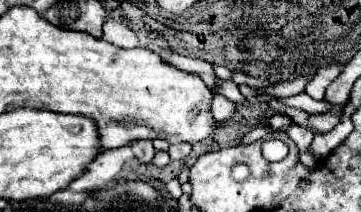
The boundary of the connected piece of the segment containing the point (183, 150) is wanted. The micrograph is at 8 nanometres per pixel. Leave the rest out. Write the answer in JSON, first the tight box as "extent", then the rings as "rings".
{"extent":[168,143,192,161],"rings":[[[178,143],[178,145],[172,145],[168,153],[170,153],[172,161],[176,161],[176,159],[186,159],[190,155],[190,151],[192,151],[192,145],[190,143],[186,143],[186,145]]]}

